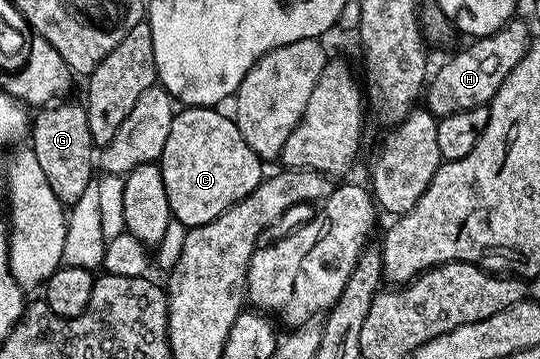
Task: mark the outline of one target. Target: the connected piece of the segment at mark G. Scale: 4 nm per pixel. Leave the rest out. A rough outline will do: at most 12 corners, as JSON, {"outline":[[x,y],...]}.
{"outline":[[84,103],[31,120],[31,147],[66,206],[95,180]]}

